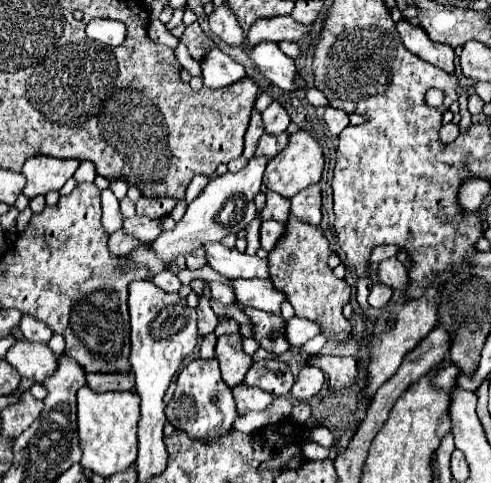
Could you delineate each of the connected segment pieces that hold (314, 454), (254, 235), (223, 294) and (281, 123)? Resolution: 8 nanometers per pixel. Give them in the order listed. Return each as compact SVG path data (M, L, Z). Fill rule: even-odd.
M311 442L311 444L303 446L303 454L307 460L325 460L329 456L329 450Z
M251 222L247 228L245 228L245 232L247 232L247 254L255 254L257 250L259 250L259 226L261 226L261 222Z
M209 282L209 288L211 288L211 296L215 298L215 300L219 300L219 302L223 302L223 304L231 304L231 300L233 300L233 290L227 286L227 284L223 284L223 282Z
M273 102L267 110L263 110L263 122L265 122L267 134L279 134L279 132L287 130L291 120L289 120L285 108L279 102Z

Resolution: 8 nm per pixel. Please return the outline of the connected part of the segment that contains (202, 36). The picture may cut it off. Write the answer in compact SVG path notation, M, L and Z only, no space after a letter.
M193 22L191 26L185 28L183 36L181 36L181 42L185 42L185 46L189 48L189 54L195 58L195 60L201 60L209 50L217 48L215 42L201 30L199 22Z

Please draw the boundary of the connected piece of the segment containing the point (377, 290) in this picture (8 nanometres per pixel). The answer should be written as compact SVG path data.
M375 282L371 286L371 292L369 292L369 300L367 302L369 302L371 308L383 308L391 300L391 296L393 296L393 290L389 286L383 286L381 282Z

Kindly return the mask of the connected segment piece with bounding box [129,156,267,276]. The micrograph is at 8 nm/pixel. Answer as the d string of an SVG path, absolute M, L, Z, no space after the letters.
M251 158L249 164L235 172L235 174L223 174L215 180L211 180L207 184L207 188L199 194L199 198L195 198L183 220L177 222L175 230L171 232L163 232L153 244L151 248L137 248L135 252L129 254L129 262L143 262L149 266L151 276L159 274L161 270L165 270L165 260L175 262L175 256L179 254L189 254L191 250L201 248L203 242L215 242L225 238L227 234L237 234L239 230L243 230L257 214L257 208L253 204L253 196L261 190L261 180L263 180L263 172L267 166L267 158Z

